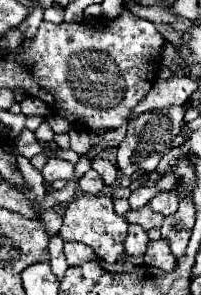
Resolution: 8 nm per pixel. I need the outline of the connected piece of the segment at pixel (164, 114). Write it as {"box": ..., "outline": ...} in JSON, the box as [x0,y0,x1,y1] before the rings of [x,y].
{"box":[117,105,185,177],"outline":[[[169,105],[169,107],[161,107],[161,109],[153,109],[153,111],[145,111],[141,115],[135,115],[127,123],[127,137],[117,147],[119,171],[127,177],[131,177],[135,171],[147,171],[147,173],[155,171],[161,157],[173,149],[173,139],[181,131],[183,115],[185,115],[183,105]]]}

